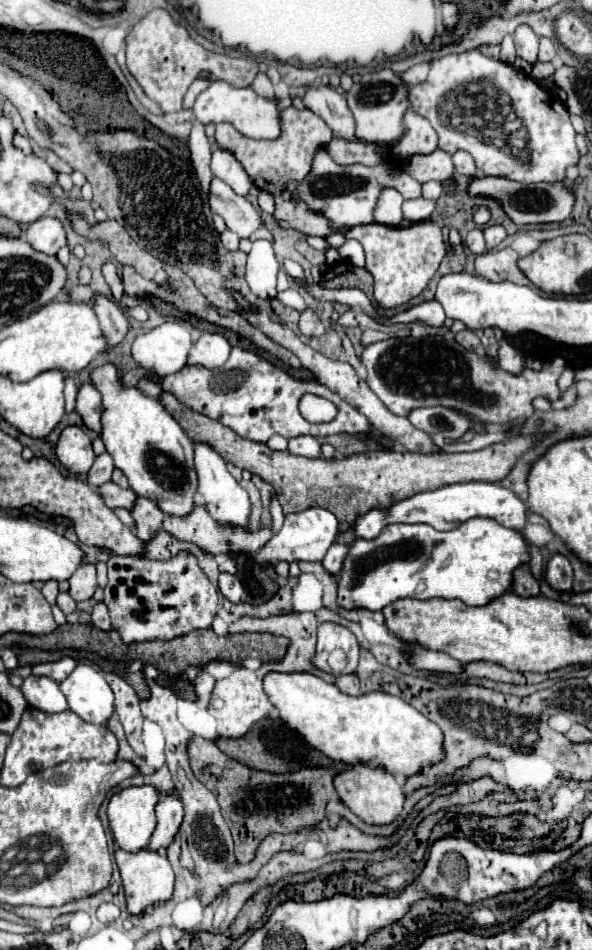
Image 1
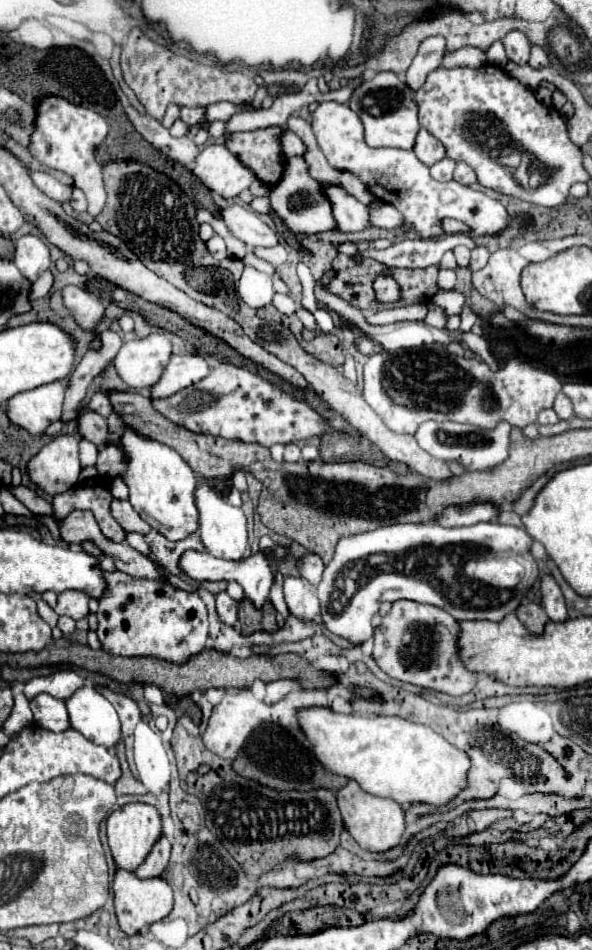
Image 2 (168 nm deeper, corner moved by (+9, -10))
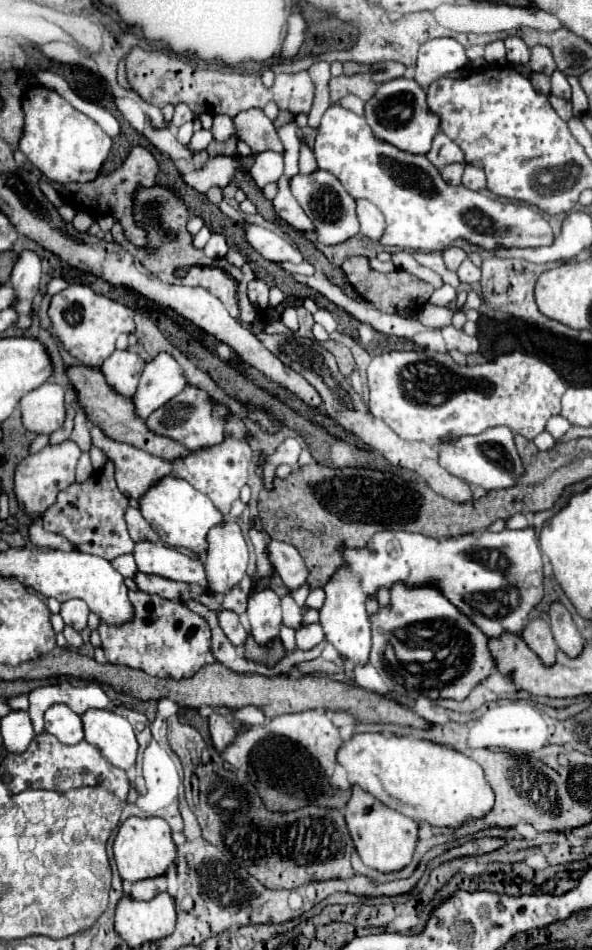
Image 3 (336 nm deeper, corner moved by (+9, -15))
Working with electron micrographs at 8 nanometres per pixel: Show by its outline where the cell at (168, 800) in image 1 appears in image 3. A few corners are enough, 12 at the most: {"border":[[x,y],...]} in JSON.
{"border":[[165,877],[133,883],[133,899],[153,899],[167,891]]}

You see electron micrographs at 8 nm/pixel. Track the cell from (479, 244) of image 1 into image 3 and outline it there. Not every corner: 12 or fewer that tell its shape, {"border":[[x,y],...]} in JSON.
{"border":[[459,247],[443,251],[445,267],[457,271],[467,253]]}

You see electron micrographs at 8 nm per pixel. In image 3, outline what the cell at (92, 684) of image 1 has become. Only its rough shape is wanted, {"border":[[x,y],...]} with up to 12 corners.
{"border":[[109,709],[81,719],[85,741],[111,765],[135,765],[139,743],[127,719]]}

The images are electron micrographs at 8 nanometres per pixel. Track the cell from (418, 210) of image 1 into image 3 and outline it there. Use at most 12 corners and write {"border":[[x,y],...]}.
{"border":[[357,199],[361,235],[377,241],[385,227],[381,211]]}

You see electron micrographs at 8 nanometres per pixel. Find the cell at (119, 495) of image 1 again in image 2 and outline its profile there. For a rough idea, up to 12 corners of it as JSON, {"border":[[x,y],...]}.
{"border":[[113,500],[111,514],[127,532],[147,534],[151,526],[127,500]]}

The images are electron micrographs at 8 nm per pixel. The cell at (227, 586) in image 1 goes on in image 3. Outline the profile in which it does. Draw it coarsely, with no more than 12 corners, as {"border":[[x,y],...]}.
{"border":[[219,611],[219,625],[237,647],[247,639],[247,629],[233,611]]}

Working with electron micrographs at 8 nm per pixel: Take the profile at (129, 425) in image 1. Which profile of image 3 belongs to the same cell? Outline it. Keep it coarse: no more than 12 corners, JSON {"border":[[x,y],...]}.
{"border":[[161,479],[139,499],[171,547],[207,551],[225,515],[183,479]]}

